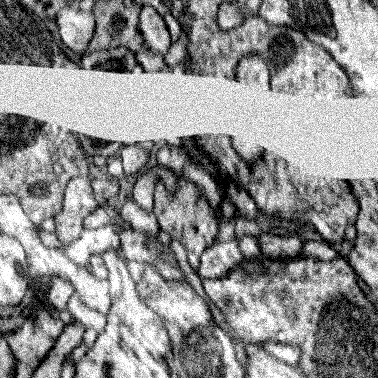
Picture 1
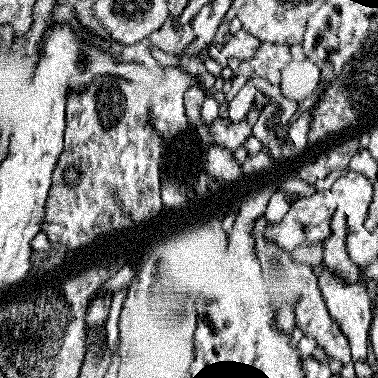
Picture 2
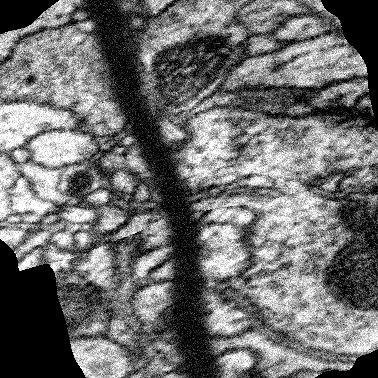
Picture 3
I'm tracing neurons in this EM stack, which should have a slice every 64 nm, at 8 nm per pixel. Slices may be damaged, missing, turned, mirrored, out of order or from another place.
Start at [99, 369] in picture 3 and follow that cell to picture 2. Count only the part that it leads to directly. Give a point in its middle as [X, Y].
[136, 6]

